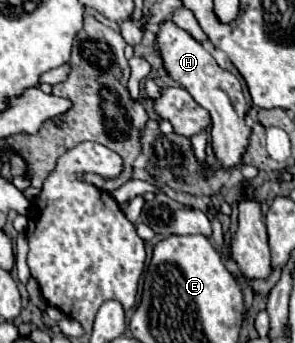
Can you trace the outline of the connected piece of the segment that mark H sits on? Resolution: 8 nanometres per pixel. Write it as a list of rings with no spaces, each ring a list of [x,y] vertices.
[[[164,20],[160,24],[158,32],[158,56],[162,58],[162,64],[172,80],[176,80],[180,86],[184,86],[192,98],[210,112],[212,116],[212,146],[216,152],[216,158],[222,166],[232,168],[242,160],[242,154],[248,146],[250,128],[244,122],[244,116],[248,112],[246,98],[242,94],[242,86],[236,80],[234,74],[228,70],[222,70],[212,54],[196,42],[188,32],[178,28],[174,22]]]

